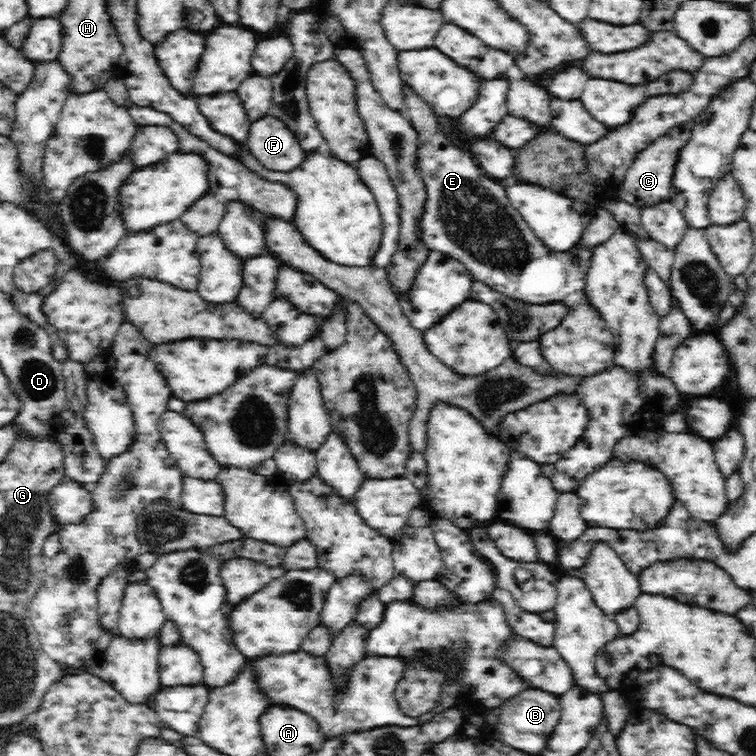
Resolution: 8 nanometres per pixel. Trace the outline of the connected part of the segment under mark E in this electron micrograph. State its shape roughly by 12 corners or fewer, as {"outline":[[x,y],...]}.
{"outline":[[403,83],[428,250],[528,305],[584,291]]}

